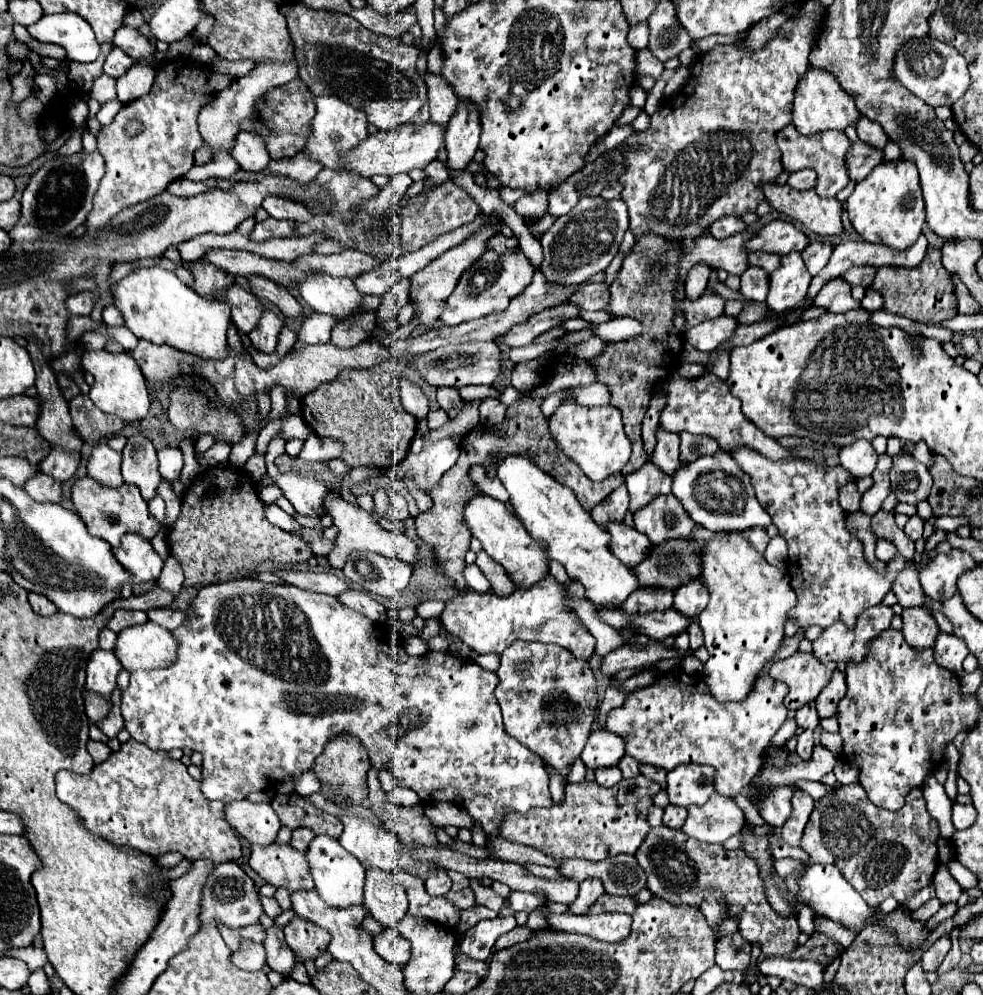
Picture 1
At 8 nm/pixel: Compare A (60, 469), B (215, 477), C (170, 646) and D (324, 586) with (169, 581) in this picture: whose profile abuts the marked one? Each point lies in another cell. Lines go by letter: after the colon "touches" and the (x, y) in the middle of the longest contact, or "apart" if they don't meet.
A: apart
B: touches (181, 567)
C: apart
D: apart

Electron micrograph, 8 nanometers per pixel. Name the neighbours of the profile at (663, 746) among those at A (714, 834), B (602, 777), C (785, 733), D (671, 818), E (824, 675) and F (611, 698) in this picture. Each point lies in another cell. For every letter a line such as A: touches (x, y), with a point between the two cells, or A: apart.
A: touches (724, 795)
B: apart
C: touches (777, 731)
D: apart
E: touches (785, 684)
F: touches (612, 708)

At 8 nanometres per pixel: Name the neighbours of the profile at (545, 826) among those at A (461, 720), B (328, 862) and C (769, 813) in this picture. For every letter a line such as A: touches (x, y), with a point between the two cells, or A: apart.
A: touches (520, 814)
B: apart
C: apart

